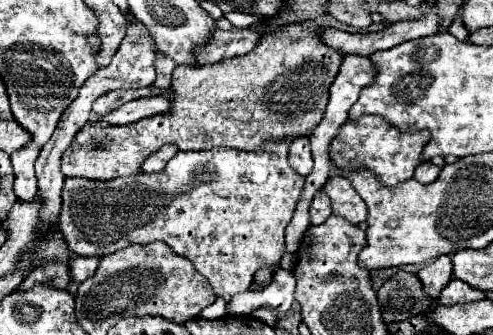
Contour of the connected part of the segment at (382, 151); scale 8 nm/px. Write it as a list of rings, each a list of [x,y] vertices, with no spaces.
[[[360,116],[360,120],[346,120],[342,124],[336,140],[332,140],[330,162],[340,170],[340,176],[346,176],[346,170],[370,170],[382,186],[396,186],[410,180],[416,166],[424,162],[422,150],[424,144],[428,144],[428,138],[428,132],[400,132],[382,116]]]

